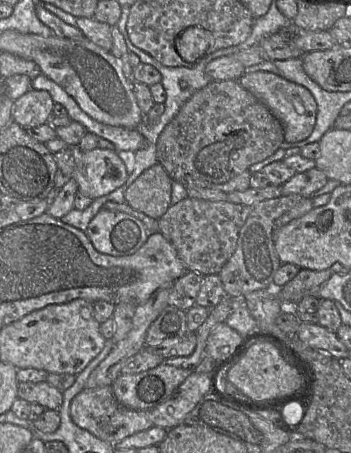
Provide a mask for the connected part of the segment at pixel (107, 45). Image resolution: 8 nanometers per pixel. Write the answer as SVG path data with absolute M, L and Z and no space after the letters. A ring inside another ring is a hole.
M93 17L77 18L75 27L81 31L82 36L107 51L111 50L114 44L121 52L120 61L123 68L124 54L128 54L128 50L124 38L118 31L118 28L111 28L105 23L96 21Z

